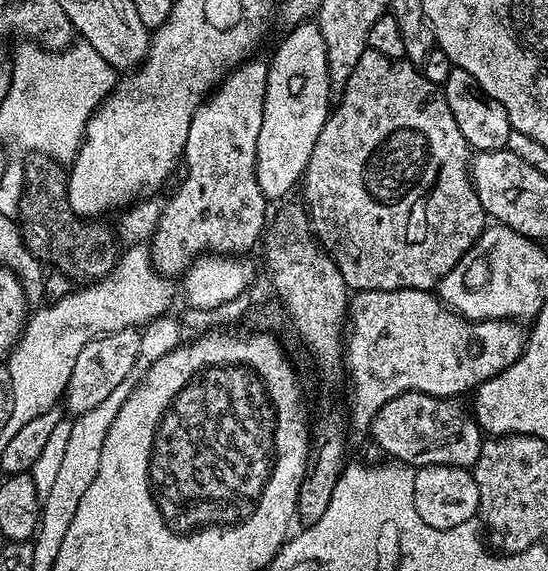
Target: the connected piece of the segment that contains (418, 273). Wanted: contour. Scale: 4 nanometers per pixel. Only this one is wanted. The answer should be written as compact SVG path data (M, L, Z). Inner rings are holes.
M367 49L356 61L356 69L352 69L352 77L348 77L346 88L340 92L339 101L331 110L326 119L324 129L320 129L320 137L316 137L316 145L312 149L312 157L308 157L306 173L300 180L300 191L306 194L305 202L308 204L308 214L313 227L324 225L322 221L322 211L326 207L338 207L340 211L350 211L348 213L348 225L352 229L352 243L350 249L352 253L342 259L344 263L344 281L351 292L360 291L429 291L433 292L441 283L442 279L449 271L455 270L459 266L458 262L469 253L474 247L477 239L483 238L488 226L488 216L484 205L480 205L480 197L476 197L476 189L473 181L470 180L470 165L472 162L472 148L466 142L464 133L460 133L460 125L456 125L456 117L452 117L452 109L448 109L446 92L441 86L433 84L415 64L406 59L389 59L384 57L384 53L376 53ZM362 175L380 175L380 191L390 191L392 193L392 205L388 209L378 209L378 213L368 213L364 209L372 209L372 199L368 197L370 191L364 191L364 181Z

